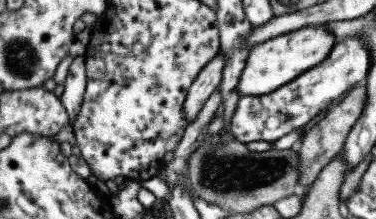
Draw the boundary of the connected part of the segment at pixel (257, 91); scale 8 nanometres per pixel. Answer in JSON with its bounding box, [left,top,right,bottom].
[235,24,337,95]

